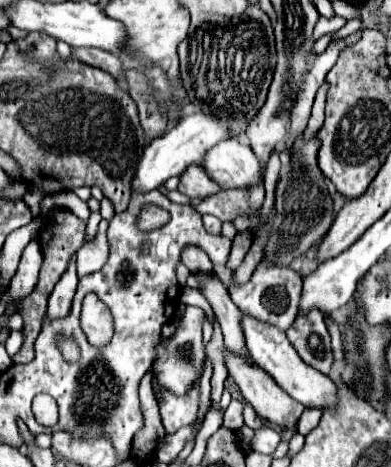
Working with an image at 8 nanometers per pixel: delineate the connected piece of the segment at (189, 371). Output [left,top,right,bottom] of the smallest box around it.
[153,307,205,395]

